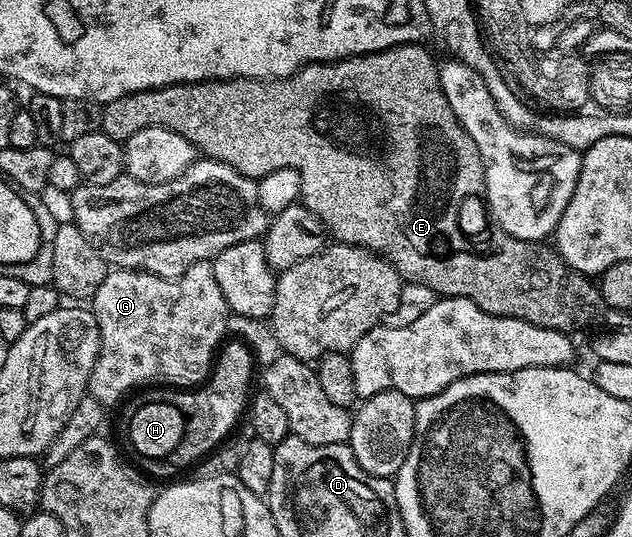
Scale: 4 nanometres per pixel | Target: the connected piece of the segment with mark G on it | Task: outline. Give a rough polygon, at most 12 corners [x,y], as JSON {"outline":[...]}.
{"outline":[[210,262],[112,269],[87,393],[198,387],[228,333]]}

